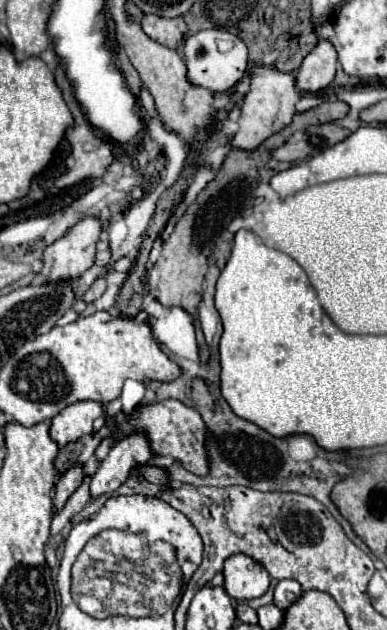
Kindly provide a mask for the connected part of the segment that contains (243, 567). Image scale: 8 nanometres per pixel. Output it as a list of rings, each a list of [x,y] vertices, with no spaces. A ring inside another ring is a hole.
[[[232,554],[224,562],[224,590],[236,600],[262,596],[270,586],[266,568],[246,554]]]

